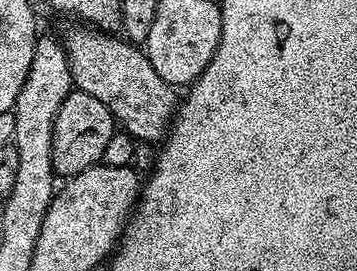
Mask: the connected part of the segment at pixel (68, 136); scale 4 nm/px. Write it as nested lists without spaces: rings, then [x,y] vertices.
[[[71,90],[68,98],[56,114],[52,140],[52,166],[59,177],[69,178],[88,170],[93,164],[102,163],[104,149],[108,147],[108,138],[116,130],[114,115],[92,94]]]

